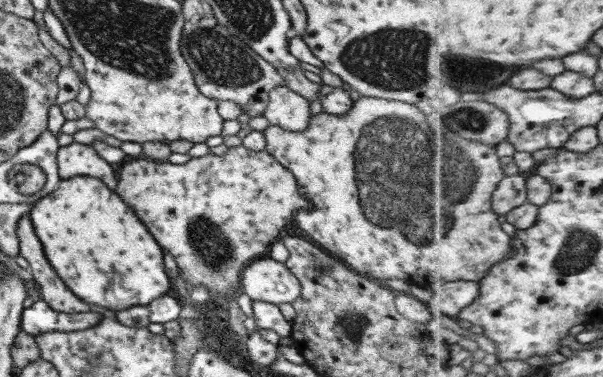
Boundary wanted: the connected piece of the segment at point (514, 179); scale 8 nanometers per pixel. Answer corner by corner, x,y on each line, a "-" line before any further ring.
519,173
506,175
506,178
494,191
494,210
497,210
499,214
506,215
528,202
527,178

